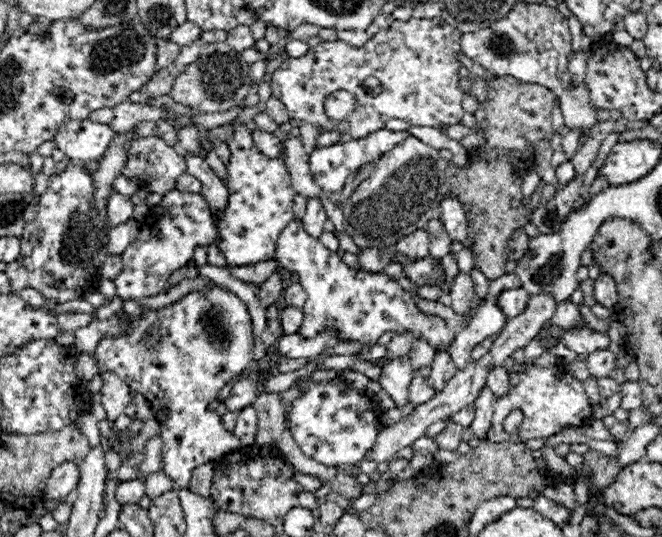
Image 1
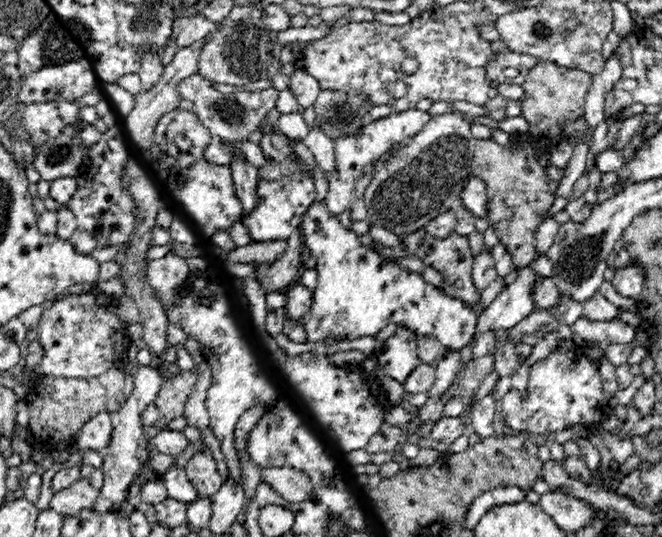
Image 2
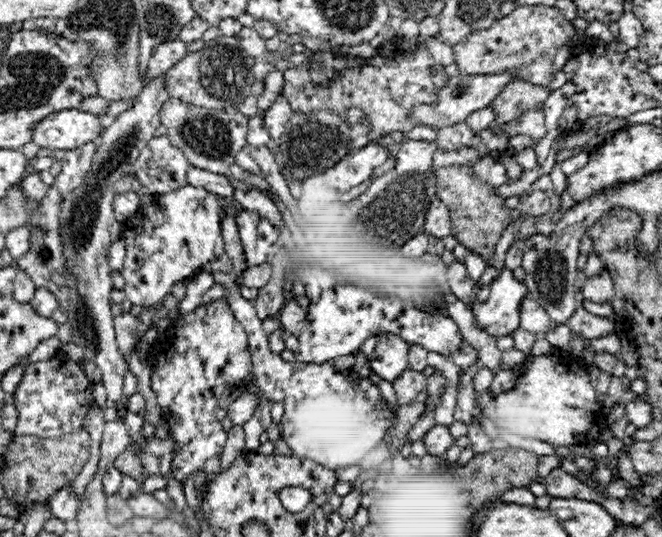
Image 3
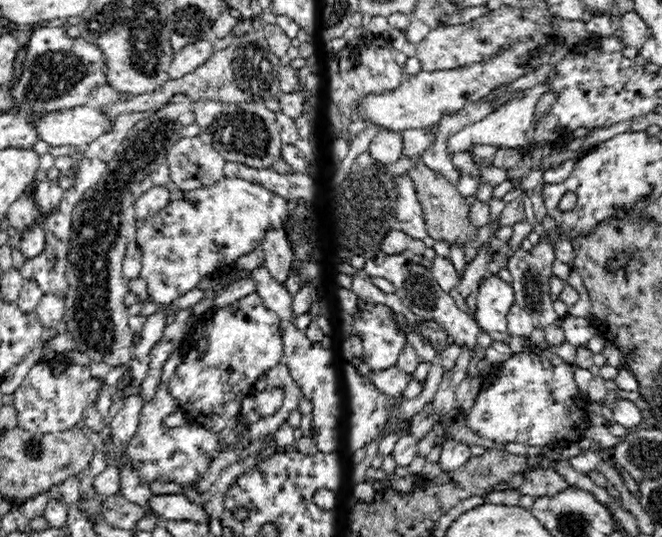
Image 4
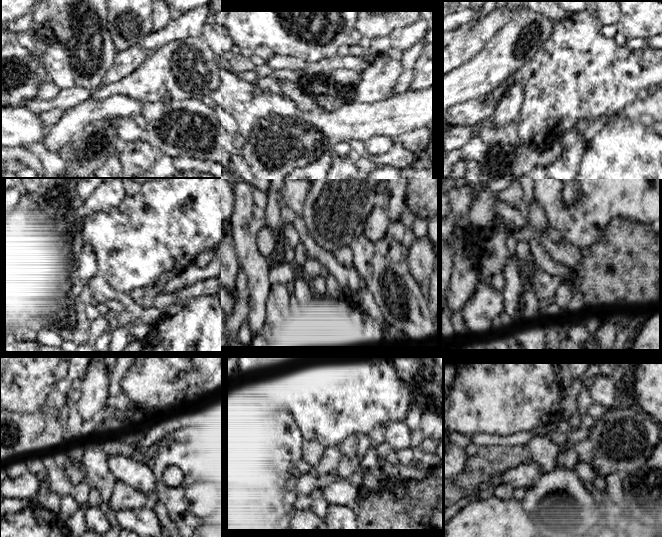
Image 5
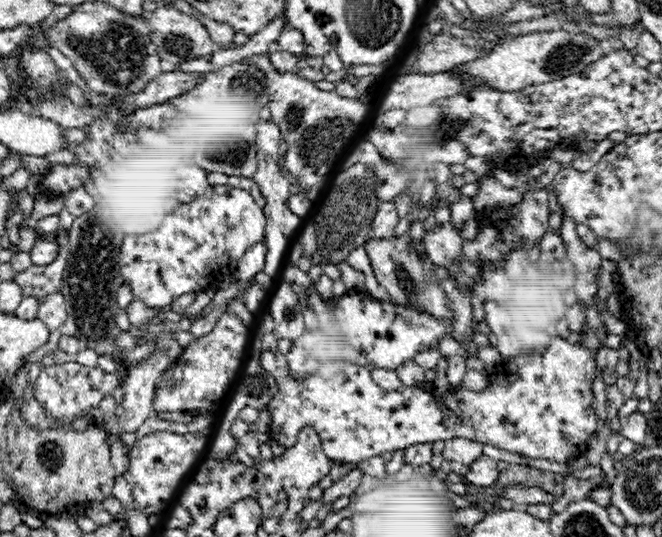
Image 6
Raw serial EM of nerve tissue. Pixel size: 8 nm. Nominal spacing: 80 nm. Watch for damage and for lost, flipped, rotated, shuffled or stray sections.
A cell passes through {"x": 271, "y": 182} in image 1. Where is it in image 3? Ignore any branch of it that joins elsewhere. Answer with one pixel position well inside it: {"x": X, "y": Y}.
{"x": 260, "y": 237}

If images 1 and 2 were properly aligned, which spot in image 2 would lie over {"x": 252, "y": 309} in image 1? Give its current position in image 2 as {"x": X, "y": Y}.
{"x": 258, "y": 291}

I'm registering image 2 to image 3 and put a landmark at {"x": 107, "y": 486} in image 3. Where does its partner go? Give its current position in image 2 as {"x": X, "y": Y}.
{"x": 140, "y": 425}

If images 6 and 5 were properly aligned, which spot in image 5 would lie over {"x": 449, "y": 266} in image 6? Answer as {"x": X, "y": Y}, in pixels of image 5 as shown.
{"x": 428, "y": 275}

